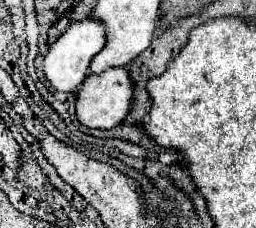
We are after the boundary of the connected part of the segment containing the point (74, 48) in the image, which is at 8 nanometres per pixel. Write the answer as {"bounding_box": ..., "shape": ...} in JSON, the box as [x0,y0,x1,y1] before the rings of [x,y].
{"bounding_box":[43,17,105,93],"shape":[[[87,17],[83,21],[69,25],[69,29],[49,47],[49,53],[45,55],[45,61],[43,61],[43,73],[49,85],[63,93],[79,93],[79,87],[87,77],[89,63],[103,49],[103,43],[105,43],[105,31],[97,19]]]}

